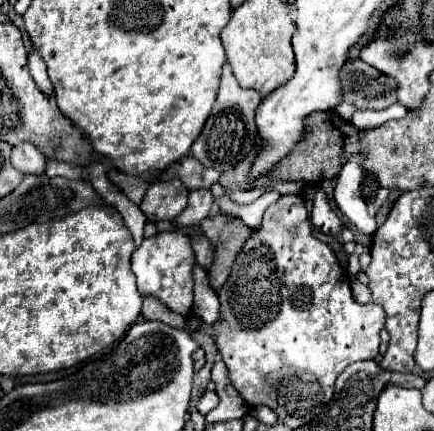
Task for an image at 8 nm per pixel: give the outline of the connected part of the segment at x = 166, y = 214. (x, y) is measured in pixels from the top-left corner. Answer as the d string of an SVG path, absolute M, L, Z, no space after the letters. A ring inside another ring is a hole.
M180 180L172 182L152 182L140 210L148 218L148 222L174 220L182 214L188 202L188 188Z

